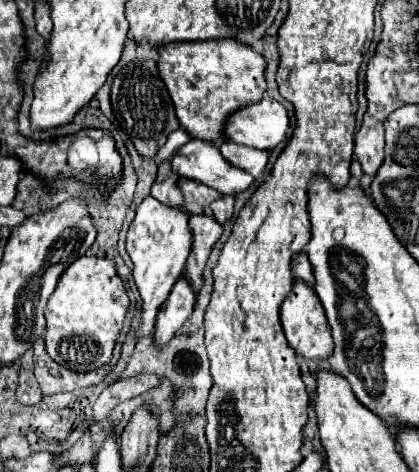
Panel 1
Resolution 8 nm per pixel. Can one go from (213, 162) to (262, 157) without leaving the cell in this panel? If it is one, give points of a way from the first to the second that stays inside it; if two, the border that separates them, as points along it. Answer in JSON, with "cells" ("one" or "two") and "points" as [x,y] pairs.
{"cells":"two","points":[[218,145],[227,163],[247,172],[256,181]]}

